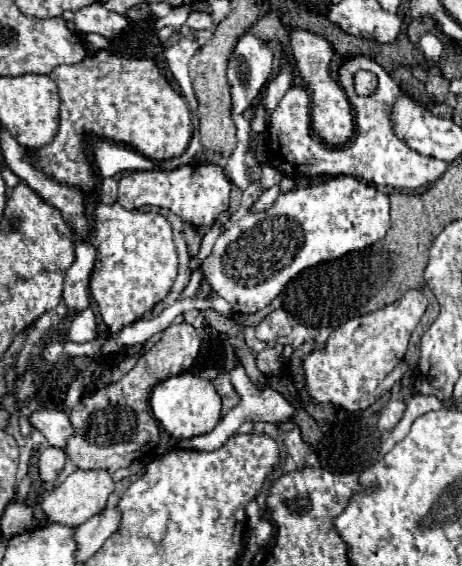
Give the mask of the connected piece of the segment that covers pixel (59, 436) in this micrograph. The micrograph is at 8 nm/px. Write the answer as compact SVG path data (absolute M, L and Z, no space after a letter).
M42 408L36 414L32 414L30 424L36 426L46 436L50 446L64 448L68 436L72 434L72 424L70 424L68 414L60 412L60 410L46 410L46 408Z

